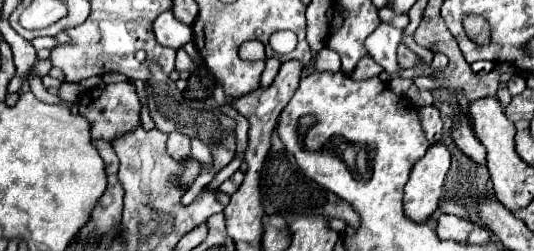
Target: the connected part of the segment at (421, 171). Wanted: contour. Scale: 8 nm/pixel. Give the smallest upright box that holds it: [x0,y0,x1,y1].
[403,142,451,224]

